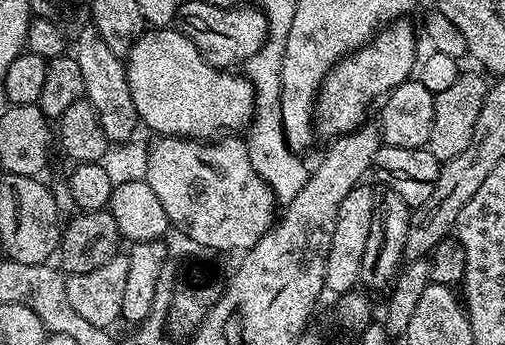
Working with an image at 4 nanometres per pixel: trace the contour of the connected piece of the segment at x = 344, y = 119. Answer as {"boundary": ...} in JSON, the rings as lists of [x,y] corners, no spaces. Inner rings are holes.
{"boundary":[[[406,19],[390,22],[389,25],[379,29],[374,38],[361,45],[355,53],[349,53],[342,61],[335,63],[332,71],[328,71],[318,89],[318,99],[314,107],[314,128],[319,138],[342,137],[353,129],[359,129],[367,120],[366,112],[373,107],[374,101],[376,105],[386,94],[400,87],[400,83],[411,80],[420,60],[420,52],[418,53],[418,41],[414,38],[414,29],[408,22]]]}

